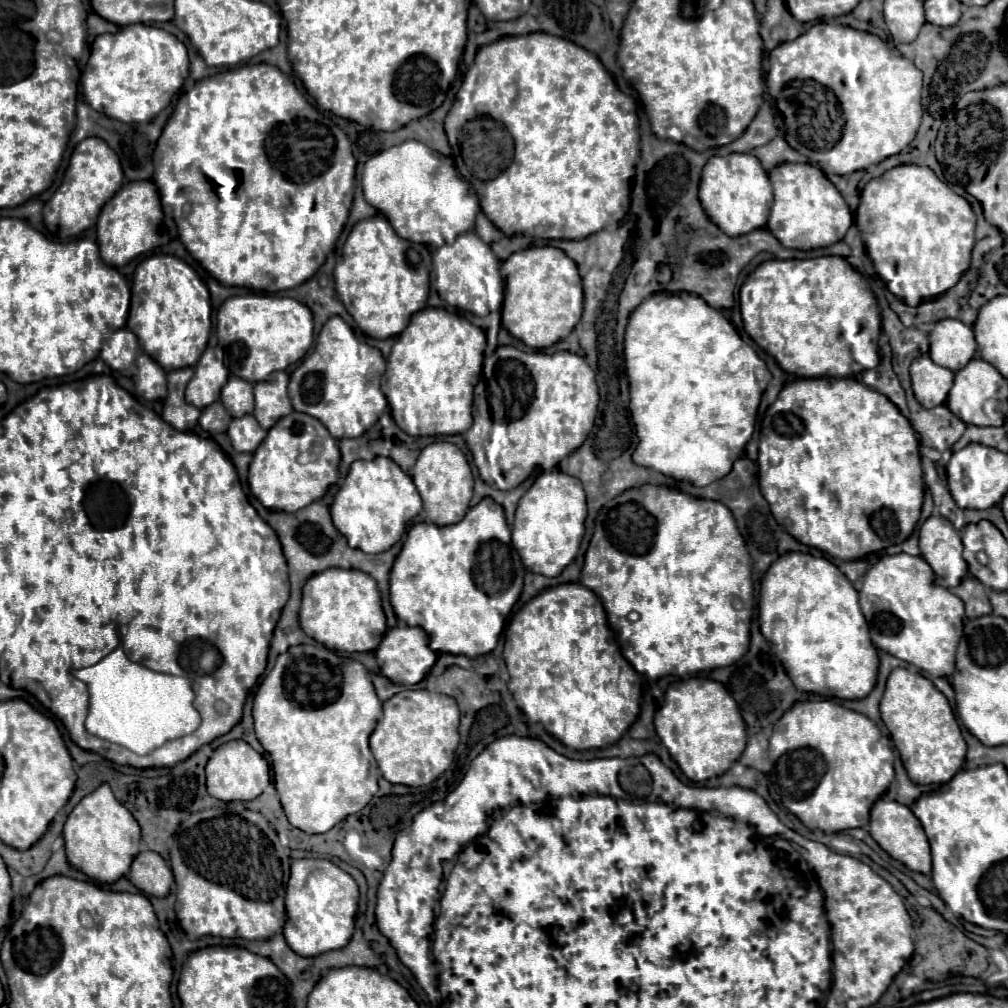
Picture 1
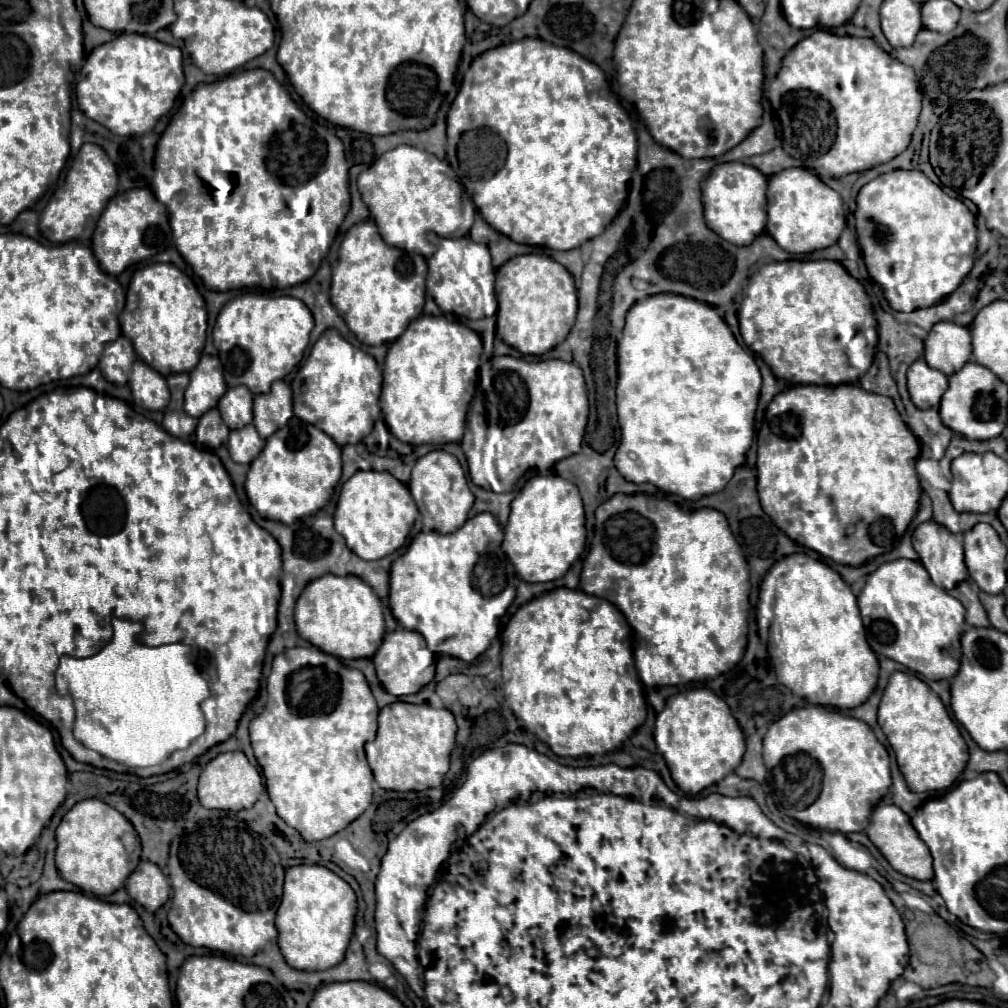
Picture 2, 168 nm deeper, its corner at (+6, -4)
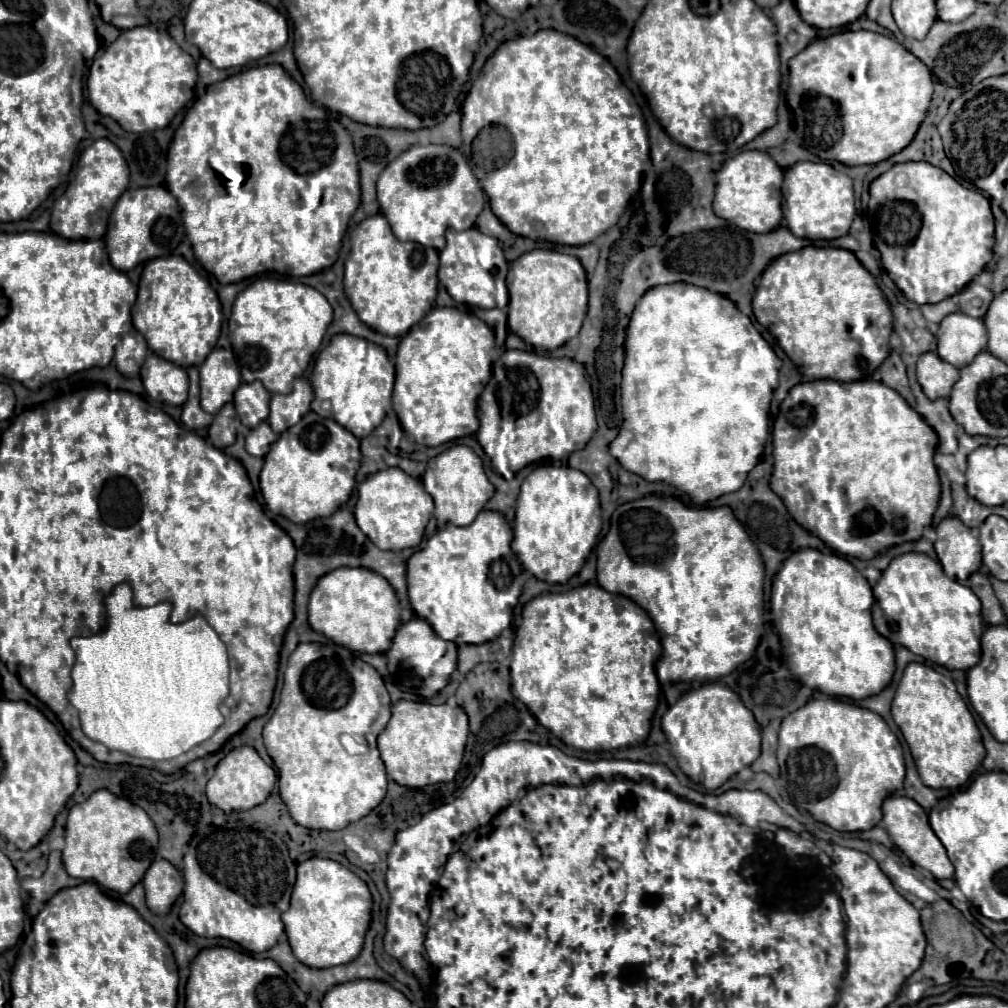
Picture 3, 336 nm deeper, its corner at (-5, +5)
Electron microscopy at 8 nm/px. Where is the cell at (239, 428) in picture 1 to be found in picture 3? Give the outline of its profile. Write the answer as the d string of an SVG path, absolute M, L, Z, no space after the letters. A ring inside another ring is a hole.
M263 421L259 427L255 427L255 429L251 429L251 431L247 433L245 449L247 449L247 453L251 453L251 455L263 457L263 455L269 451L269 447L271 447L271 443L273 443L275 439L277 439L277 435L271 431L269 423Z

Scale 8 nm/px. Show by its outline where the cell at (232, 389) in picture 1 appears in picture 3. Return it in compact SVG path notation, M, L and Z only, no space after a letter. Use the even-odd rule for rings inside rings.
M241 383L235 391L235 409L245 427L257 427L267 421L269 415L269 399L271 393L259 383Z

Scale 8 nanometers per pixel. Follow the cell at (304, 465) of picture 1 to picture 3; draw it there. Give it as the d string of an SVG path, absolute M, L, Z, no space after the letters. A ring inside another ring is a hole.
M309 411L271 445L259 475L259 487L269 511L293 523L307 523L317 517L333 515L349 499L359 465L359 439L333 419Z

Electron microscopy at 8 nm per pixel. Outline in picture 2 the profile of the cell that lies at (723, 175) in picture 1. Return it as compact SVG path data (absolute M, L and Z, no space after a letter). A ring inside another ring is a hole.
M744 162L718 164L708 174L702 188L706 226L736 246L752 244L752 240L760 236L766 226L766 184L768 178L754 166Z

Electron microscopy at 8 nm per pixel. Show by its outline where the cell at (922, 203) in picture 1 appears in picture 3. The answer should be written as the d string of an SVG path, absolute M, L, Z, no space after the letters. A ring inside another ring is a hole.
M899 163L893 165L889 171L879 175L869 187L869 211L875 207L887 207L887 203L909 203L921 213L921 229L917 231L915 239L909 245L887 245L885 241L877 241L877 249L881 253L881 265L893 283L903 291L903 295L917 303L939 303L957 291L961 291L975 275L983 271L983 267L993 257L993 243L995 243L995 227L993 227L993 213L989 201L971 189L961 187L951 175L931 163Z

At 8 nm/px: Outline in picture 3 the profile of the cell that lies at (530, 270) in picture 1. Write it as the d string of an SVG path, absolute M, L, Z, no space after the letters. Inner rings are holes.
M533 249L515 259L507 273L509 329L525 343L553 351L573 339L587 313L587 277L579 259L553 249Z

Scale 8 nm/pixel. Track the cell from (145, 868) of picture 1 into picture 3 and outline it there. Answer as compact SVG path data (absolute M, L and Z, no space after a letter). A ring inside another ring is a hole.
M155 859L143 877L147 907L157 915L167 915L183 891L183 875L165 859Z

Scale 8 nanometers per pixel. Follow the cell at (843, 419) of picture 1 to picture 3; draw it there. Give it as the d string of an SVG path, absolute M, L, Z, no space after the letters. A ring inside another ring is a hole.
M821 379L821 381L809 381L809 383L799 383L795 385L785 401L781 403L779 415L773 423L773 475L771 475L771 489L783 499L787 511L791 517L809 533L825 541L833 551L845 555L845 557L857 557L857 559L873 559L875 553L905 543L905 541L915 541L921 537L923 527L931 523L933 513L939 503L939 475L933 465L933 453L937 447L937 433L925 423L925 419L915 413L907 401L891 387L871 381L871 379L861 379L861 381L851 381L851 383L841 383L833 379Z

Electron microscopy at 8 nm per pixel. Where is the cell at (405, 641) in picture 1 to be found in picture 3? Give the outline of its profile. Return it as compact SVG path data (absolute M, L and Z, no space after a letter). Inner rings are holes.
M411 619L403 623L393 639L391 649L385 653L387 667L393 683L409 693L417 693L421 697L433 697L439 689L443 689L449 681L449 675L457 667L457 645L453 641L443 641L429 623L423 619Z

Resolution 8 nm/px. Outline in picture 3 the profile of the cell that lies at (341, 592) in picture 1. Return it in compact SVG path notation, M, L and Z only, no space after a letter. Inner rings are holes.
M339 567L317 581L309 599L309 625L349 651L385 653L401 623L399 611L399 601L387 579L371 569Z

